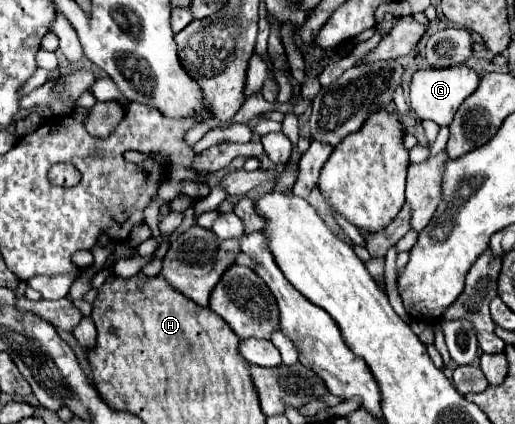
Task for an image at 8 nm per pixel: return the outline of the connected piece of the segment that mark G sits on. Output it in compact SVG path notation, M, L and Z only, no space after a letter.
M452 66L444 70L420 70L412 76L410 84L410 106L416 112L420 120L432 120L438 126L448 126L452 122L452 116L456 114L458 106L478 88L478 74L470 70L468 66Z

